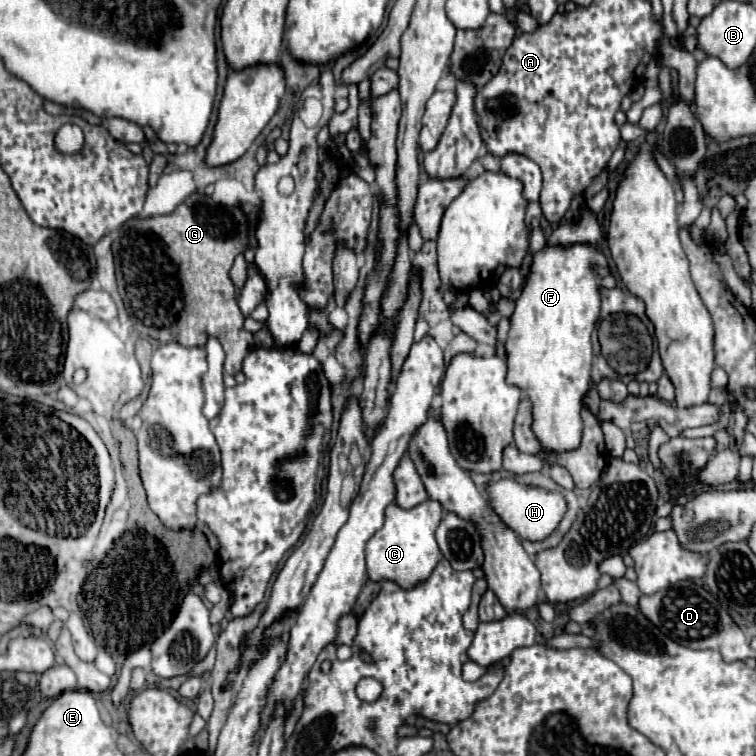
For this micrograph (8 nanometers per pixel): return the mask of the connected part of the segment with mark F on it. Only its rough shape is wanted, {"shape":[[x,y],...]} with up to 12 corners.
{"shape":[[546,246],[510,316],[506,382],[546,452],[582,440],[606,256]]}

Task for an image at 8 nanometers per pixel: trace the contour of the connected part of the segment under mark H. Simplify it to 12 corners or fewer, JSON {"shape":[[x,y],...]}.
{"shape":[[500,480],[488,500],[522,540],[544,540],[566,512],[560,492]]}

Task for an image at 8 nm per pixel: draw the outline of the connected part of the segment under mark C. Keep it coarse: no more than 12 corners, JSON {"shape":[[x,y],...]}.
{"shape":[[390,504],[366,542],[366,574],[414,588],[442,558],[442,508]]}

